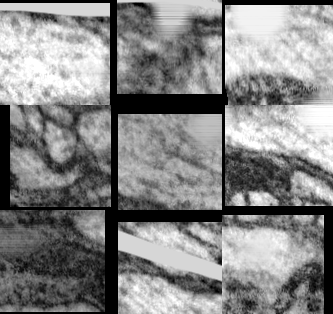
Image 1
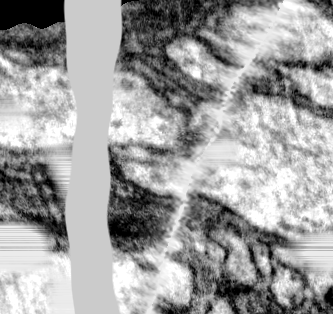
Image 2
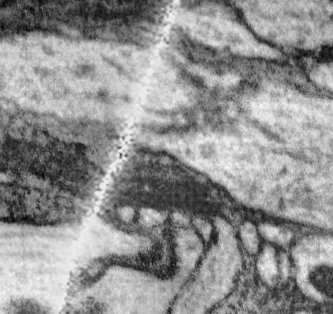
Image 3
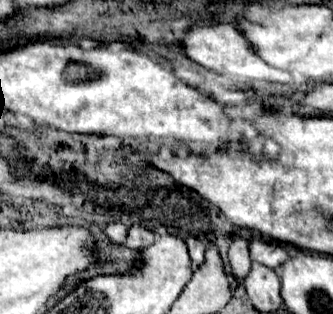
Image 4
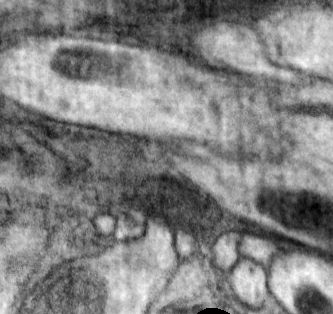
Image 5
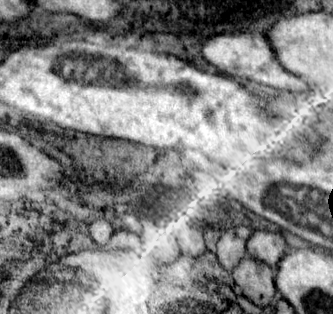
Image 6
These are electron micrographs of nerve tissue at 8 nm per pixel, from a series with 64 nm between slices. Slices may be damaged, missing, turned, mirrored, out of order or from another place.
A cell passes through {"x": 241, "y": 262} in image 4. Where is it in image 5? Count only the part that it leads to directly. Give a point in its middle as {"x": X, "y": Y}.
{"x": 226, "y": 250}

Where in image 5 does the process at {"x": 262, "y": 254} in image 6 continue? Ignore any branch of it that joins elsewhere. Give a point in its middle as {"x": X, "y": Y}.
{"x": 259, "y": 249}

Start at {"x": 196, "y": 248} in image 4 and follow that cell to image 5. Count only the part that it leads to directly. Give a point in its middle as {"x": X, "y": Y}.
{"x": 186, "y": 244}

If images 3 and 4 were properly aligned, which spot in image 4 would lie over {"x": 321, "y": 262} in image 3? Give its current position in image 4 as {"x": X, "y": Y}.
{"x": 311, "y": 280}

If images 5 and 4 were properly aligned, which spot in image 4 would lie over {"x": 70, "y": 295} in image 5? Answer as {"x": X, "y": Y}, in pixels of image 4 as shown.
{"x": 83, "y": 305}

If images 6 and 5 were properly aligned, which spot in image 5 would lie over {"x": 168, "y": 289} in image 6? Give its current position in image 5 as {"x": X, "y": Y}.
{"x": 163, "y": 294}

